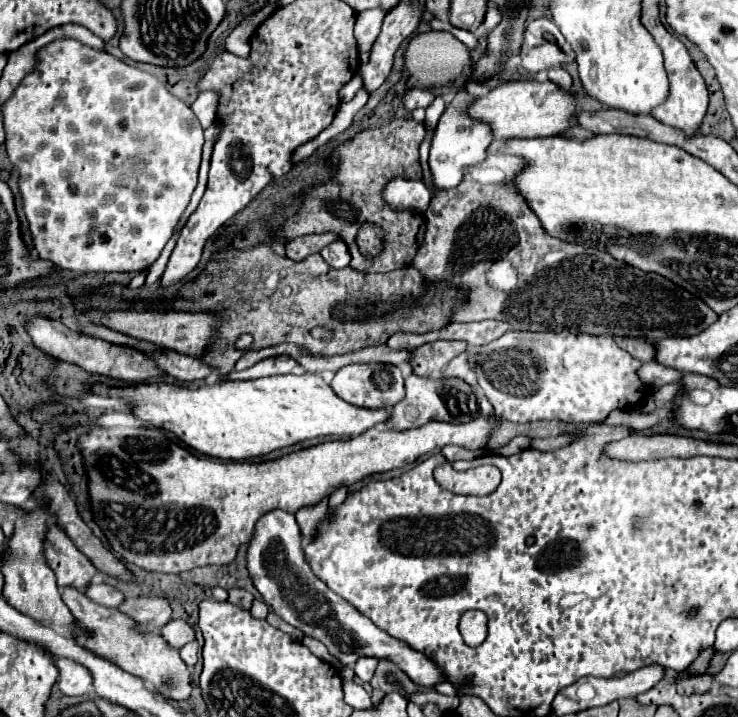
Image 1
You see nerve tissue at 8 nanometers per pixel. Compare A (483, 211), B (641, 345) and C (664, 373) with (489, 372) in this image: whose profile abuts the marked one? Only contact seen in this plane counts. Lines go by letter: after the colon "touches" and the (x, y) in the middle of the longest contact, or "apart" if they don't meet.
A: touches (563, 331)
B: touches (629, 353)
C: touches (641, 380)

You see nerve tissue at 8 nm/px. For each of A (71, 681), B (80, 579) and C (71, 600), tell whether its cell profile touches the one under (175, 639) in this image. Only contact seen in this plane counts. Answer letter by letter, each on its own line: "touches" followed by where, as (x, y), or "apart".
A: apart
B: apart
C: touches (166, 642)

